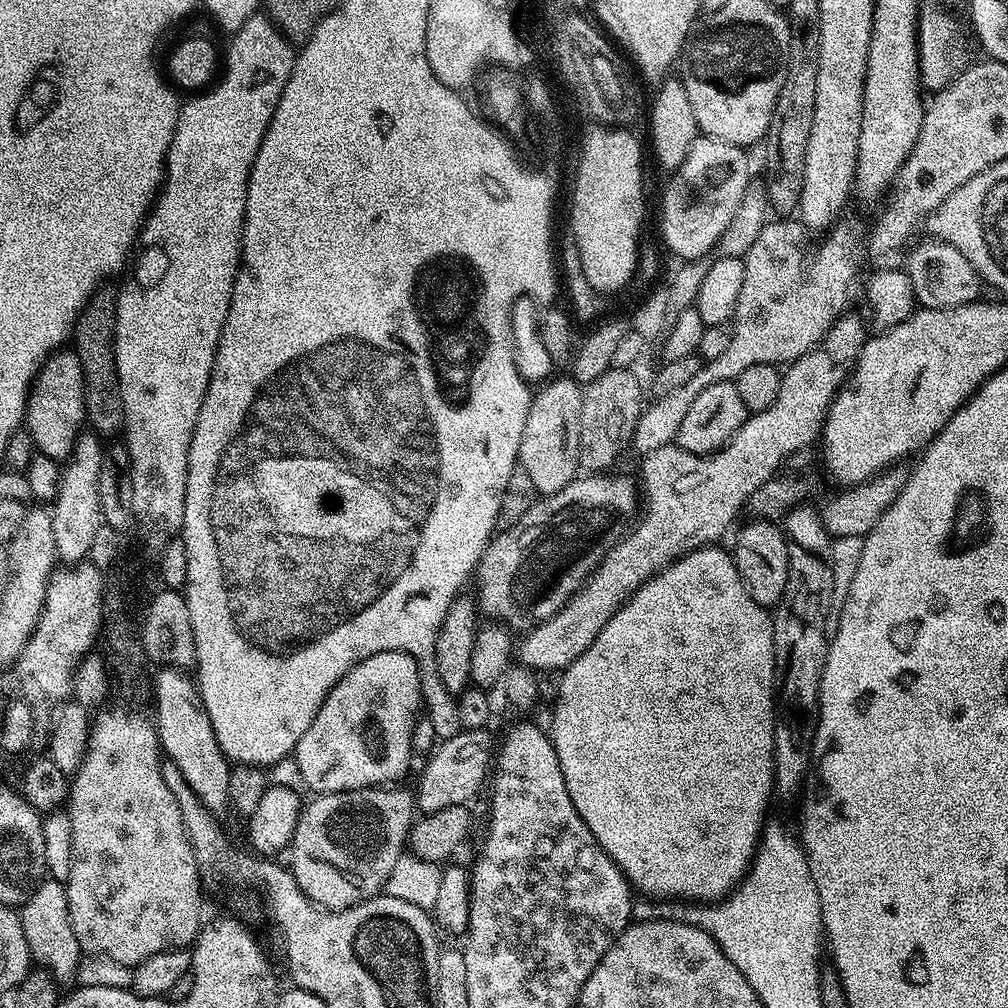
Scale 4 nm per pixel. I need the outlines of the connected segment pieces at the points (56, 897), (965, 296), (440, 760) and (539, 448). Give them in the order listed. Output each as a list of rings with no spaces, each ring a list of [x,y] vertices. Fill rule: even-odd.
[[[44,878],[33,887],[31,894],[19,905],[22,934],[26,934],[26,946],[30,946],[33,961],[51,972],[57,985],[71,985],[80,971],[82,953],[78,938],[74,938],[74,926],[70,926],[70,910],[64,884],[59,880]]]
[[[924,238],[921,244],[915,244],[907,249],[909,252],[906,271],[910,278],[910,286],[916,294],[917,305],[925,308],[953,308],[981,299],[980,275],[962,255],[962,250],[954,250],[954,246],[935,238]]]
[[[462,730],[458,735],[435,745],[434,751],[427,757],[428,765],[414,787],[414,804],[421,813],[446,810],[446,806],[467,805],[483,784],[485,787],[494,764],[494,740],[492,744],[488,735],[485,730]]]
[[[571,378],[549,379],[532,397],[532,405],[526,414],[526,427],[522,429],[519,467],[530,474],[537,493],[549,496],[578,475],[578,426],[582,414],[581,385]]]

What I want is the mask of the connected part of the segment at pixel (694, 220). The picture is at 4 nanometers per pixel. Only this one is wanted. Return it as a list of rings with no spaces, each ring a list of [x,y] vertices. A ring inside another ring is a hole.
[[[697,135],[690,146],[686,158],[671,173],[672,181],[660,200],[660,232],[664,235],[662,244],[681,261],[703,260],[715,249],[716,244],[726,234],[726,226],[730,226],[730,218],[734,218],[734,210],[738,210],[738,202],[742,202],[742,194],[748,189],[748,156],[739,144],[722,142],[713,136]]]

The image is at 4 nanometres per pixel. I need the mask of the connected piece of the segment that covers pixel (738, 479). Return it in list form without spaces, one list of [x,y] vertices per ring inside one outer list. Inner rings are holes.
[[[845,314],[834,322],[834,326],[820,339],[816,347],[802,354],[802,358],[793,360],[783,369],[778,386],[778,398],[766,406],[766,410],[754,412],[745,420],[744,425],[730,438],[730,442],[717,452],[699,456],[681,448],[673,442],[658,446],[658,450],[643,453],[644,484],[642,480],[642,511],[628,531],[609,548],[600,559],[600,565],[584,581],[584,585],[549,620],[543,620],[527,633],[524,641],[519,641],[519,663],[529,670],[540,674],[556,674],[569,668],[586,650],[590,642],[602,634],[602,626],[610,622],[615,612],[647,582],[651,576],[673,564],[679,556],[685,556],[696,548],[707,548],[720,542],[728,532],[728,527],[736,520],[736,515],[746,508],[751,496],[767,480],[771,480],[781,471],[788,455],[802,447],[815,445],[821,435],[828,407],[836,393],[849,379],[852,366],[864,348],[866,333],[864,324],[856,316]]]

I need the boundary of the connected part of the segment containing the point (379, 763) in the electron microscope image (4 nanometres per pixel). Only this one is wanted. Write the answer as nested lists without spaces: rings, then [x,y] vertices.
[[[379,652],[370,658],[366,658],[362,662],[358,662],[351,670],[344,675],[338,683],[332,687],[330,694],[326,694],[326,702],[322,702],[322,706],[318,710],[318,714],[314,718],[314,722],[310,722],[310,730],[306,730],[306,734],[302,734],[302,738],[298,742],[295,750],[295,758],[298,762],[298,770],[300,777],[304,779],[305,789],[311,790],[313,793],[323,794],[325,792],[349,792],[355,788],[374,788],[377,786],[392,786],[400,780],[408,772],[408,763],[414,757],[414,749],[412,746],[412,731],[418,717],[422,712],[422,668],[418,663],[417,657],[410,652]]]

